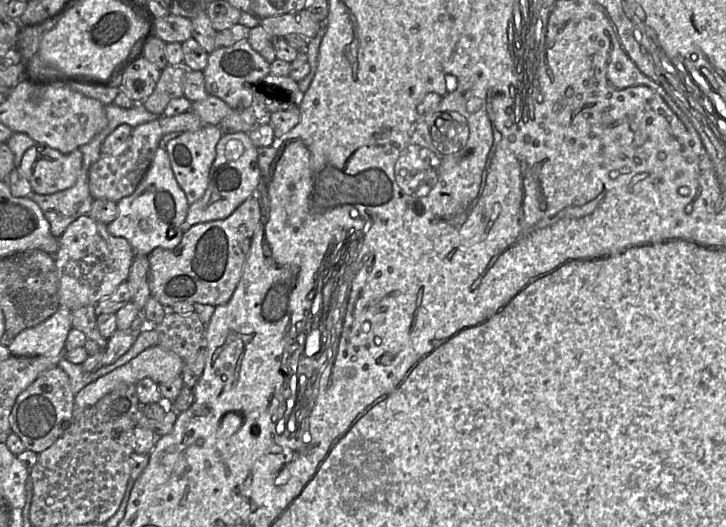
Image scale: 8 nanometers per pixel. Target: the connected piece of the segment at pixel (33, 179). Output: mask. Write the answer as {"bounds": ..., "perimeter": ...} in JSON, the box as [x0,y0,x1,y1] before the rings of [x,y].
{"bounds":[18,143,82,195],"perimeter":[[[35,143],[24,153],[18,170],[33,192],[48,195],[72,187],[82,168],[82,161],[79,149],[62,153],[45,144]]]}

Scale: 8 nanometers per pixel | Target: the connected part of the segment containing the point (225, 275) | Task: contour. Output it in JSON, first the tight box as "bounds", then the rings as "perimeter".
{"bounds":[148,195,260,310],"perimeter":[[[254,195],[245,200],[225,219],[193,225],[183,232],[180,243],[174,249],[155,248],[148,255],[151,295],[168,310],[171,310],[172,305],[181,301],[209,304],[214,307],[228,303],[241,278],[260,219],[260,200],[257,195]]]}

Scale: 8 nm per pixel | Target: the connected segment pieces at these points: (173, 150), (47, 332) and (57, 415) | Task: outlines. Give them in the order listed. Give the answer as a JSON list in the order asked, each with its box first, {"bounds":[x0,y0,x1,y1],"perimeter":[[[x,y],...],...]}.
[{"bounds":[165,125,223,205],"perimeter":[[[204,125],[197,131],[186,131],[171,139],[165,146],[175,179],[185,193],[189,205],[198,201],[209,183],[211,166],[216,157],[216,145],[223,135],[218,125]]]},{"bounds":[8,309,72,356],"perimeter":[[[59,309],[39,325],[17,334],[8,346],[12,356],[64,354],[65,341],[72,328],[71,311]]]},{"bounds":[10,365,74,454],"perimeter":[[[59,365],[42,372],[18,395],[10,415],[11,432],[21,439],[26,449],[37,454],[43,452],[62,435],[71,421],[74,398],[69,377]]]}]

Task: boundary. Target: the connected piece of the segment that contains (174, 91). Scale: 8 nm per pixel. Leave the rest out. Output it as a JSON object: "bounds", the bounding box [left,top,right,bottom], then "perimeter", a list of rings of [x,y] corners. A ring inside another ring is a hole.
{"bounds":[143,65,187,116],"perimeter":[[[167,65],[161,70],[156,86],[143,102],[147,111],[162,116],[167,104],[175,98],[184,96],[184,77],[187,69],[184,65]]]}

